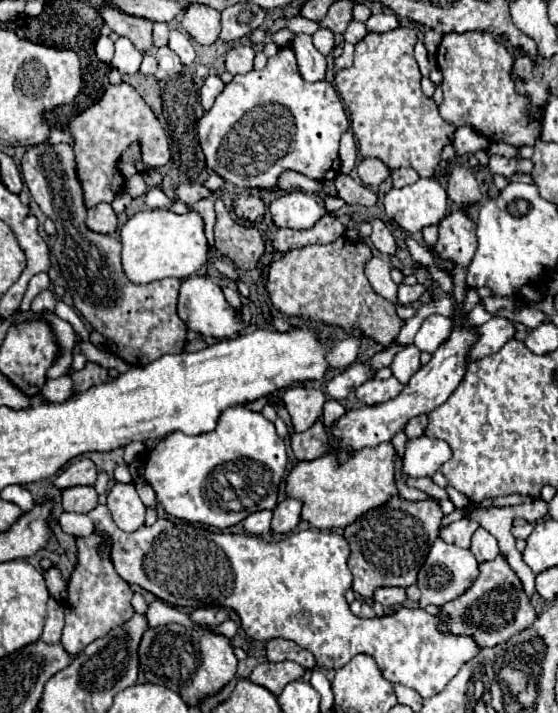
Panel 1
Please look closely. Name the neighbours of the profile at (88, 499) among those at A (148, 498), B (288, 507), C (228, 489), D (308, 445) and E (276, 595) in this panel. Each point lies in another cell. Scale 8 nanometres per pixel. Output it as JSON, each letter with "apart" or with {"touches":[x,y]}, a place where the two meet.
{"A":"apart","B":"apart","C":"apart","D":"apart","E":{"touches":[80,513]}}

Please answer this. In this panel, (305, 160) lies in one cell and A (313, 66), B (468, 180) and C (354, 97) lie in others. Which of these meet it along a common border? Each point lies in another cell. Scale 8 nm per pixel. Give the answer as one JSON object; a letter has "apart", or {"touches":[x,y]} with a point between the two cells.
{"A":{"touches":[299,70]},"B":"apart","C":{"touches":[342,104]}}

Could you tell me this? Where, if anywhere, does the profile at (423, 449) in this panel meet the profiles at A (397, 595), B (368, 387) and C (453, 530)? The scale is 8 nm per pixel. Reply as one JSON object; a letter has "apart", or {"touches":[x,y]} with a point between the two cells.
{"A":"apart","B":"apart","C":"apart"}

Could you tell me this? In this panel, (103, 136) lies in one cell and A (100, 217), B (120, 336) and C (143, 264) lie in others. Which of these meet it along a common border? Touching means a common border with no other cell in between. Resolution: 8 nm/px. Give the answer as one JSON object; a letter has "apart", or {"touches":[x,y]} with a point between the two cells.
{"A":{"touches":[98,203]},"B":{"touches":[78,177]},"C":"apart"}

